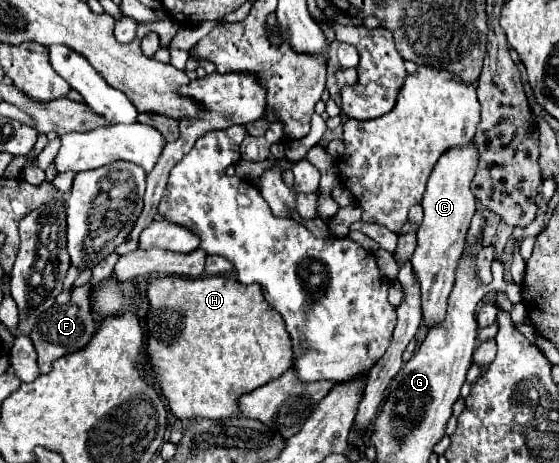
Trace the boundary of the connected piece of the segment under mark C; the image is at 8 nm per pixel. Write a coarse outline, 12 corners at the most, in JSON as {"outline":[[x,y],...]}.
{"outline":[[474,142],[446,150],[410,262],[424,322],[444,318],[476,212]]}

